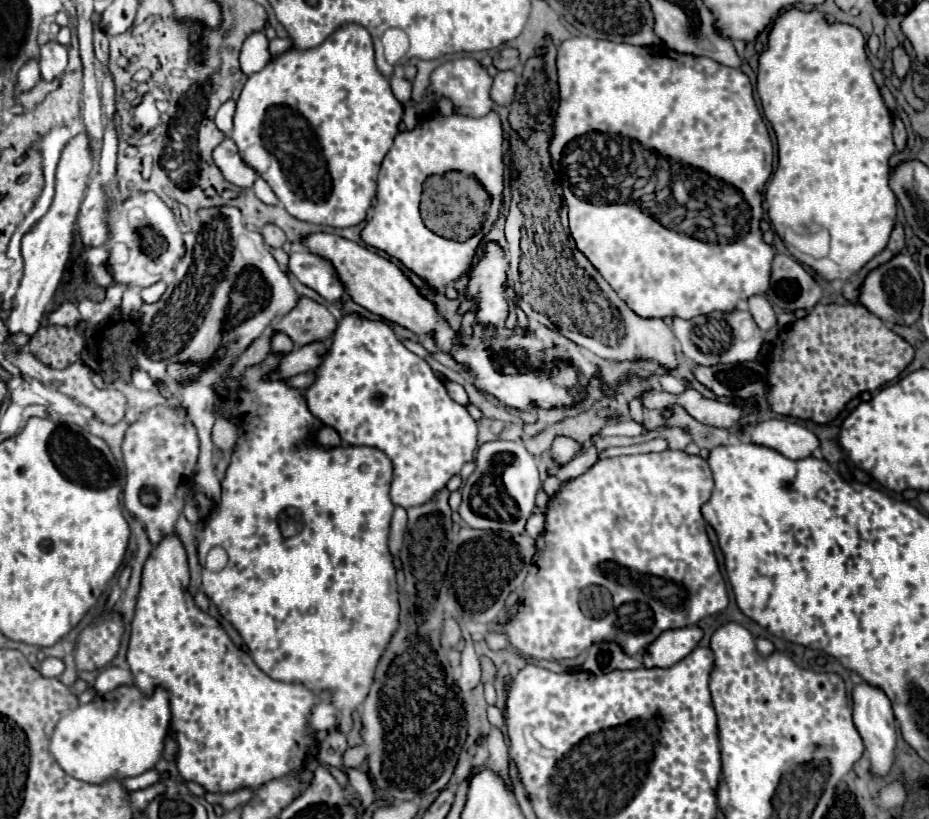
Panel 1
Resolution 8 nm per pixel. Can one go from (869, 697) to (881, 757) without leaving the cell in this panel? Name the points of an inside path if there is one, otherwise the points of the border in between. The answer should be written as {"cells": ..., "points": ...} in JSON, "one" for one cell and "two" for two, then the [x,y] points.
{"cells":"one","points":[[873,701],[881,730],[888,750]]}

